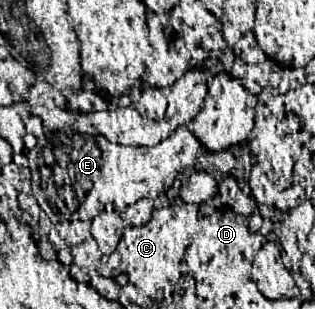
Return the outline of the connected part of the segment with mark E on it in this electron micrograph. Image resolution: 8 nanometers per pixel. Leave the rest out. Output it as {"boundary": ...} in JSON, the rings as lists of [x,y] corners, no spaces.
{"boundary":[[[178,128],[176,132],[172,132],[166,140],[162,140],[160,144],[152,146],[152,148],[132,148],[132,146],[122,146],[122,144],[112,144],[108,142],[104,136],[100,134],[80,134],[74,130],[54,130],[50,134],[50,130],[42,132],[38,136],[38,142],[32,150],[28,150],[28,168],[32,172],[30,178],[30,188],[32,194],[36,198],[36,204],[40,206],[42,214],[46,218],[50,218],[50,222],[56,226],[62,220],[72,220],[72,218],[80,218],[80,220],[88,220],[94,214],[108,210],[108,212],[122,212],[128,204],[140,200],[140,198],[148,198],[154,200],[158,194],[162,194],[164,190],[172,188],[172,182],[176,180],[176,176],[186,170],[186,168],[202,168],[202,170],[218,170],[218,172],[226,175],[232,175],[235,178],[248,177],[252,162],[256,162],[256,146],[264,146],[264,152],[272,146],[272,138],[256,137],[250,141],[246,140],[234,146],[232,150],[222,150],[222,152],[208,152],[196,138],[192,132],[188,132],[186,128]]]}

